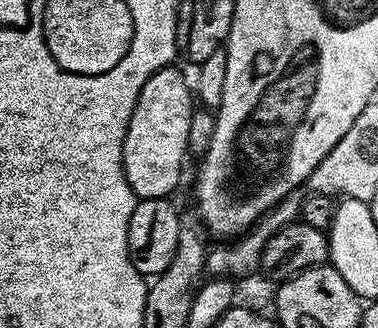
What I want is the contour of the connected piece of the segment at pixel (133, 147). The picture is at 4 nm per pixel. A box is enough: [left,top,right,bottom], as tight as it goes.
[123,65,195,200]

